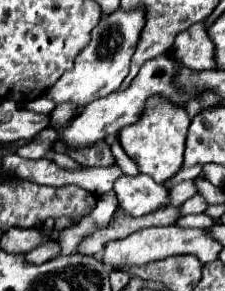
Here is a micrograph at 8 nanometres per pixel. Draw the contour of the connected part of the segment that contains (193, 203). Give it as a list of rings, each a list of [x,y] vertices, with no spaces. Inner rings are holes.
[[[195,194],[193,198],[189,198],[181,208],[179,208],[179,212],[181,214],[199,214],[199,212],[203,212],[207,208],[207,202],[199,196],[199,194]]]

